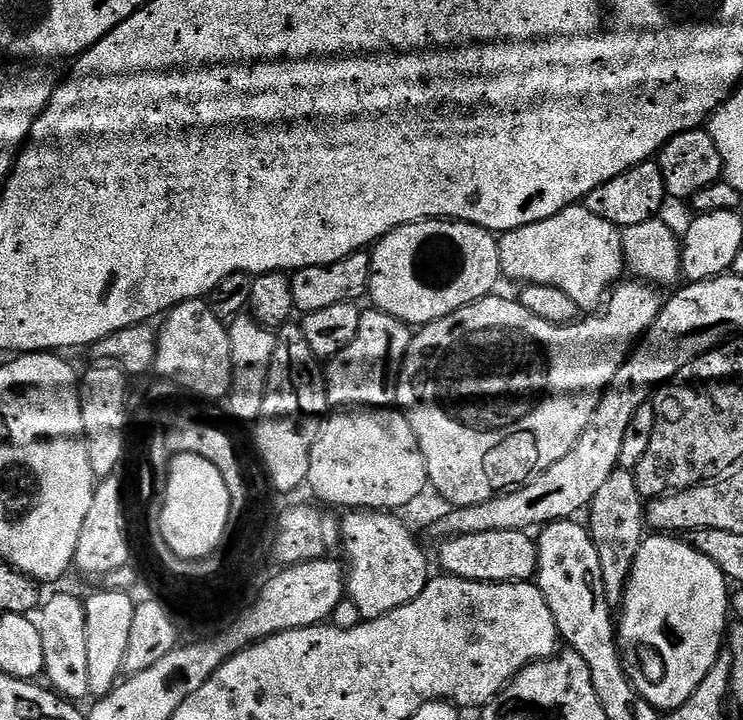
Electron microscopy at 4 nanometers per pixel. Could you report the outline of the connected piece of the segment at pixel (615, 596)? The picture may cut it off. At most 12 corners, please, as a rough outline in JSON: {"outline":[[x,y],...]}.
{"outline":[[635,475],[606,478],[588,529],[606,598],[623,603],[646,538]]}

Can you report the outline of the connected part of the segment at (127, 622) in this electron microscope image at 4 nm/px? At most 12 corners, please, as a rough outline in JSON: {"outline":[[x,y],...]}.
{"outline":[[93,591],[84,600],[90,693],[124,672],[135,599]]}

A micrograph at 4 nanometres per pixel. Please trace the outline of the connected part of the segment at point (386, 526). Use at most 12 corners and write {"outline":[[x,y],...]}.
{"outline":[[388,510],[341,526],[346,596],[364,620],[428,584],[428,556]]}

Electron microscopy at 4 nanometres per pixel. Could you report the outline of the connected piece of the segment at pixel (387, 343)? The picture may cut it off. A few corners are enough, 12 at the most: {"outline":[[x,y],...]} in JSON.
{"outline":[[372,306],[327,361],[336,410],[396,404],[414,335]]}

